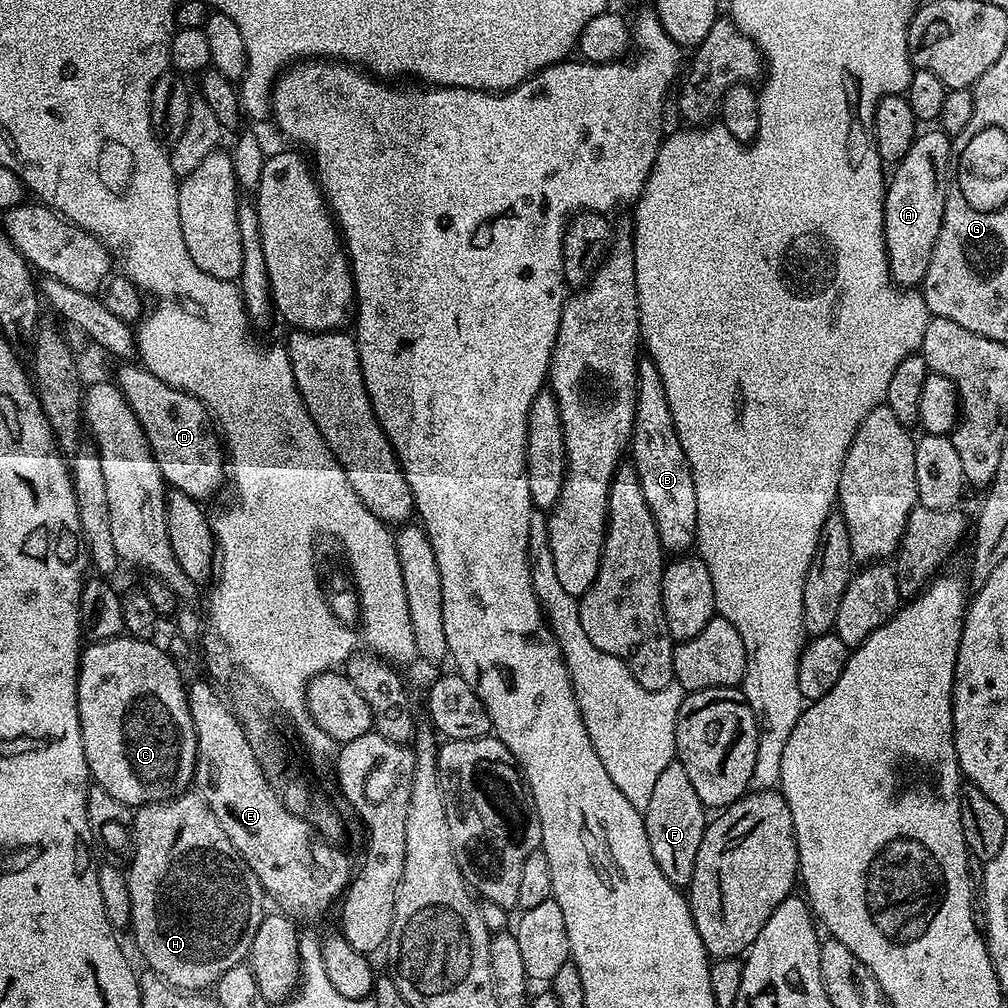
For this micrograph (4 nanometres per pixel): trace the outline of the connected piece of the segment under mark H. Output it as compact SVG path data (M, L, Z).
M195 790L159 806L135 809L130 836L133 841L136 839L132 865L126 868L132 907L130 932L136 935L147 967L173 988L195 993L211 989L226 970L249 959L254 934L258 934L258 926L266 915L264 888L234 842L226 838L226 830L222 830L210 806Z

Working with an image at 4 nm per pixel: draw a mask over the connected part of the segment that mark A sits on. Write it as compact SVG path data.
M942 130L921 131L906 158L891 169L884 189L884 241L888 269L900 286L916 286L923 281L942 230L946 210L946 181L954 156L953 141Z

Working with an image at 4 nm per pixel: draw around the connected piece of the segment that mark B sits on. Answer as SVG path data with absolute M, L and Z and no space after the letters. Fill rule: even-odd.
M647 358L641 359L636 375L636 413L630 463L638 474L642 494L646 494L646 506L650 506L650 514L654 514L654 526L658 526L658 538L665 553L687 553L696 538L698 498L694 490L694 473L690 470L686 450L682 450L682 442L678 442L678 430L674 430L674 418L670 414L670 402L666 402L662 374L658 374L658 366Z

